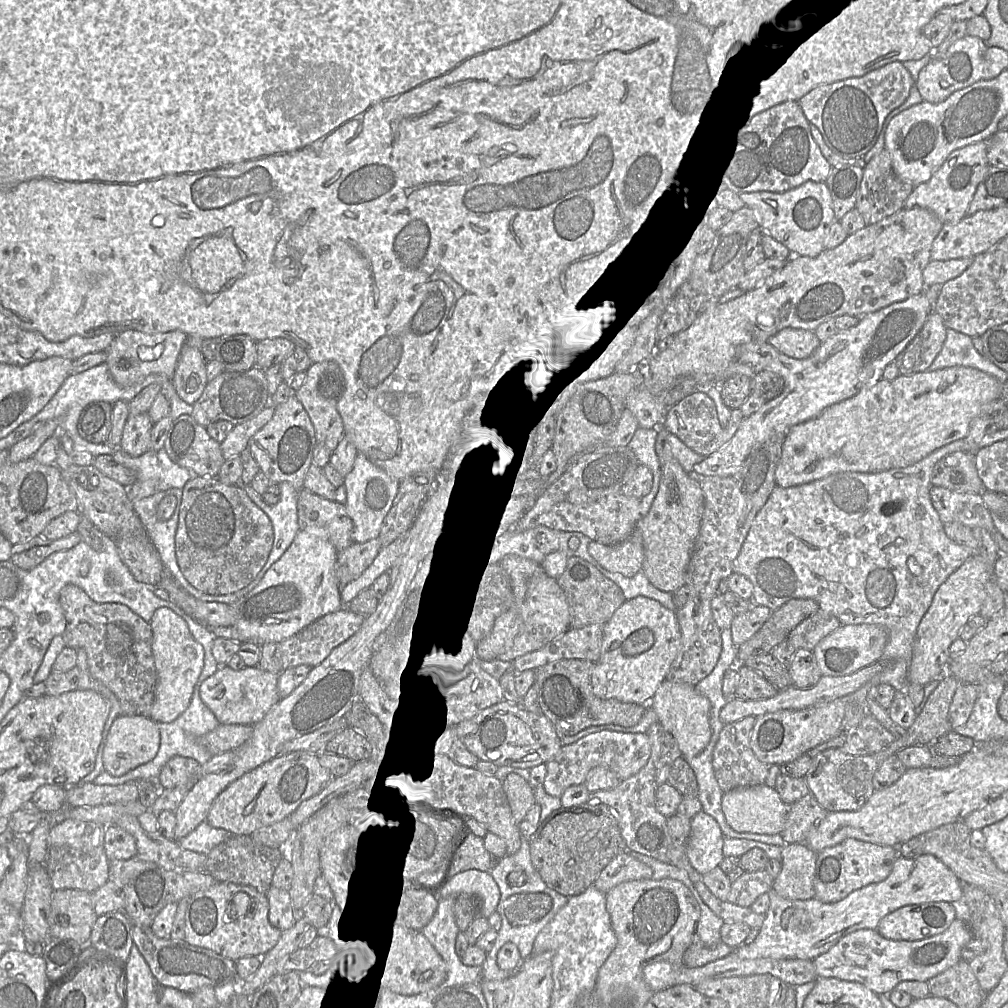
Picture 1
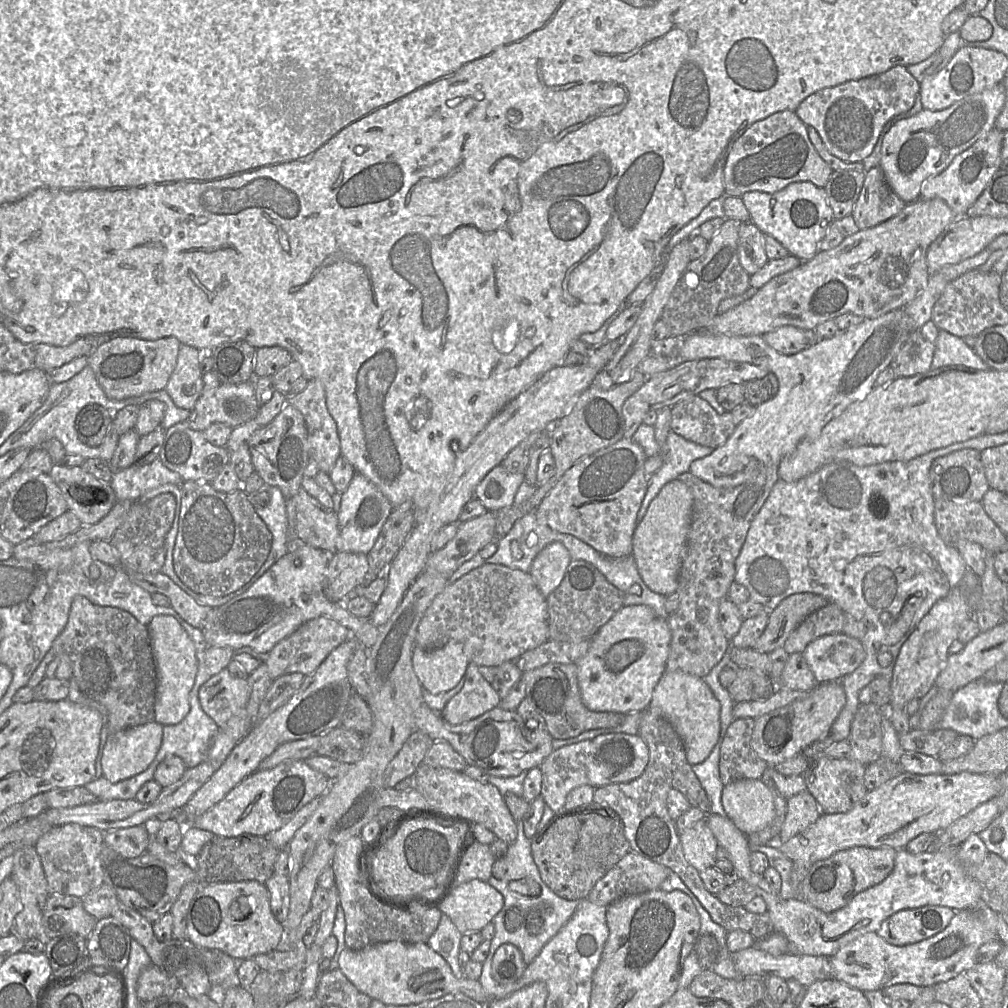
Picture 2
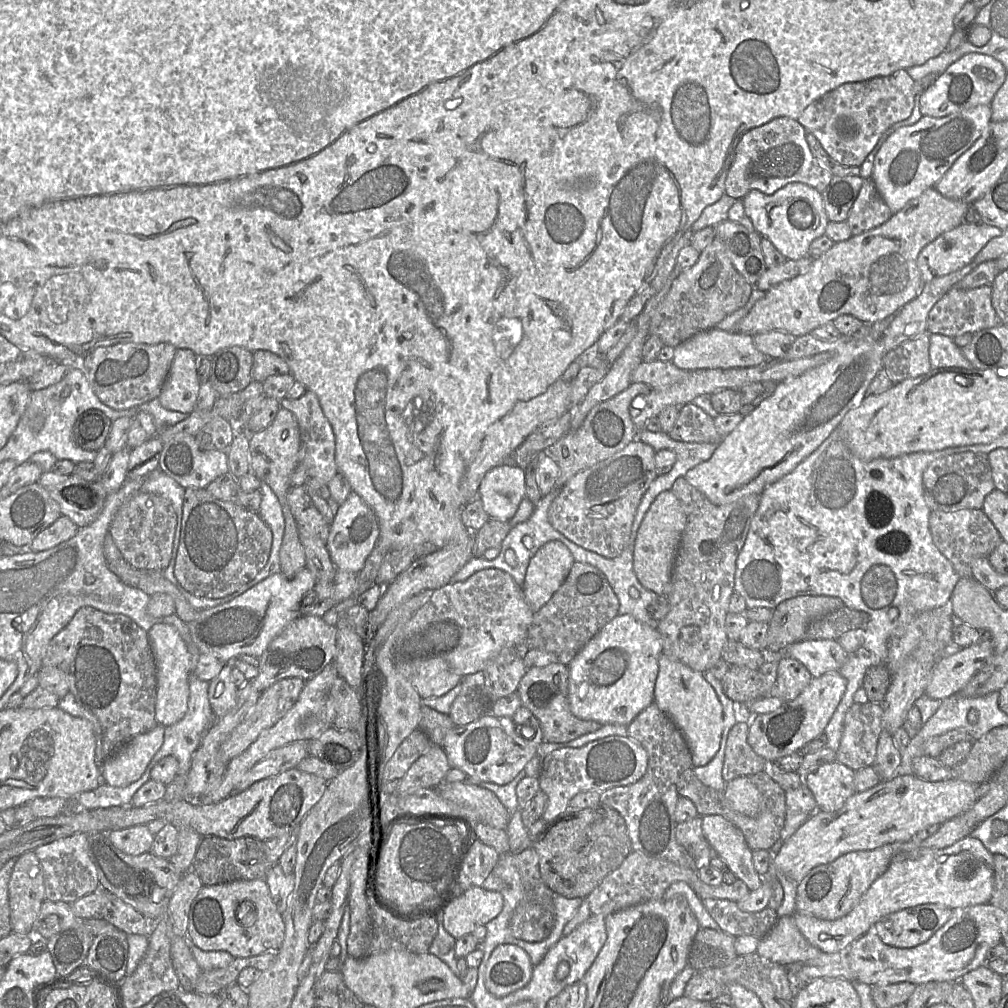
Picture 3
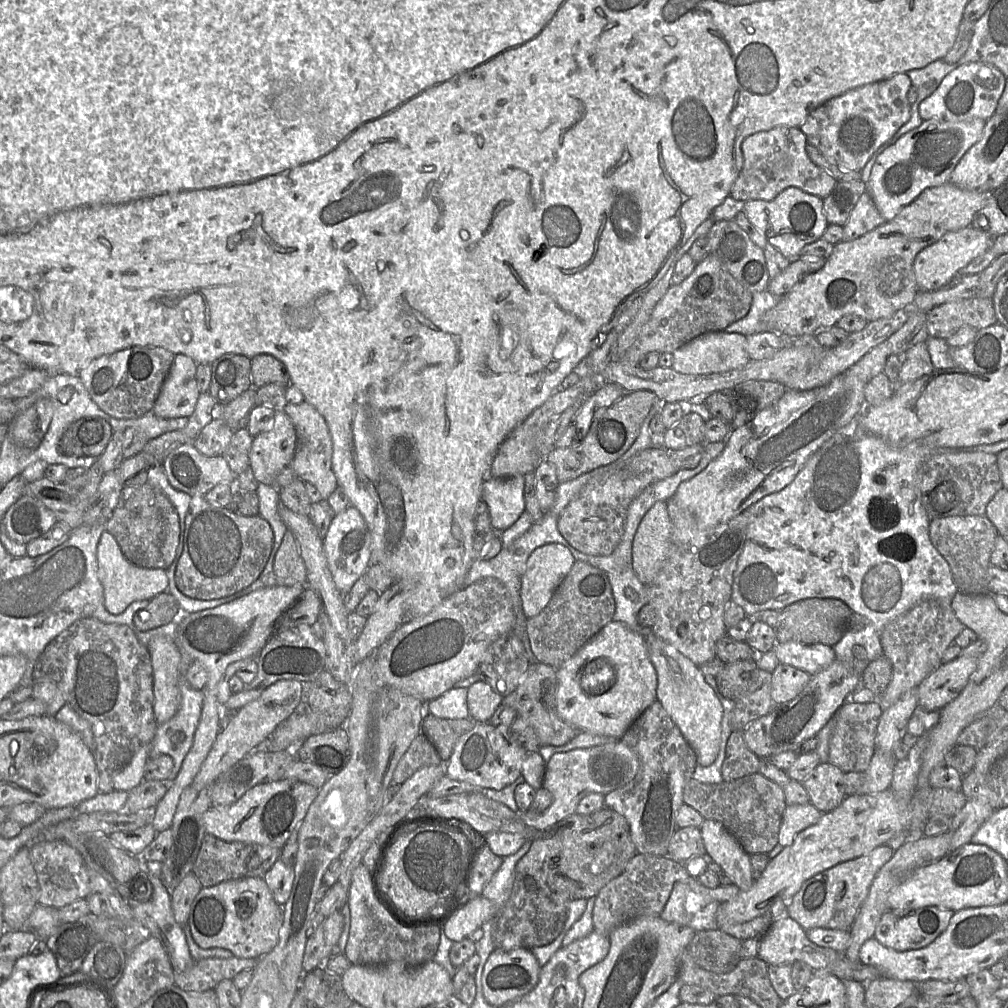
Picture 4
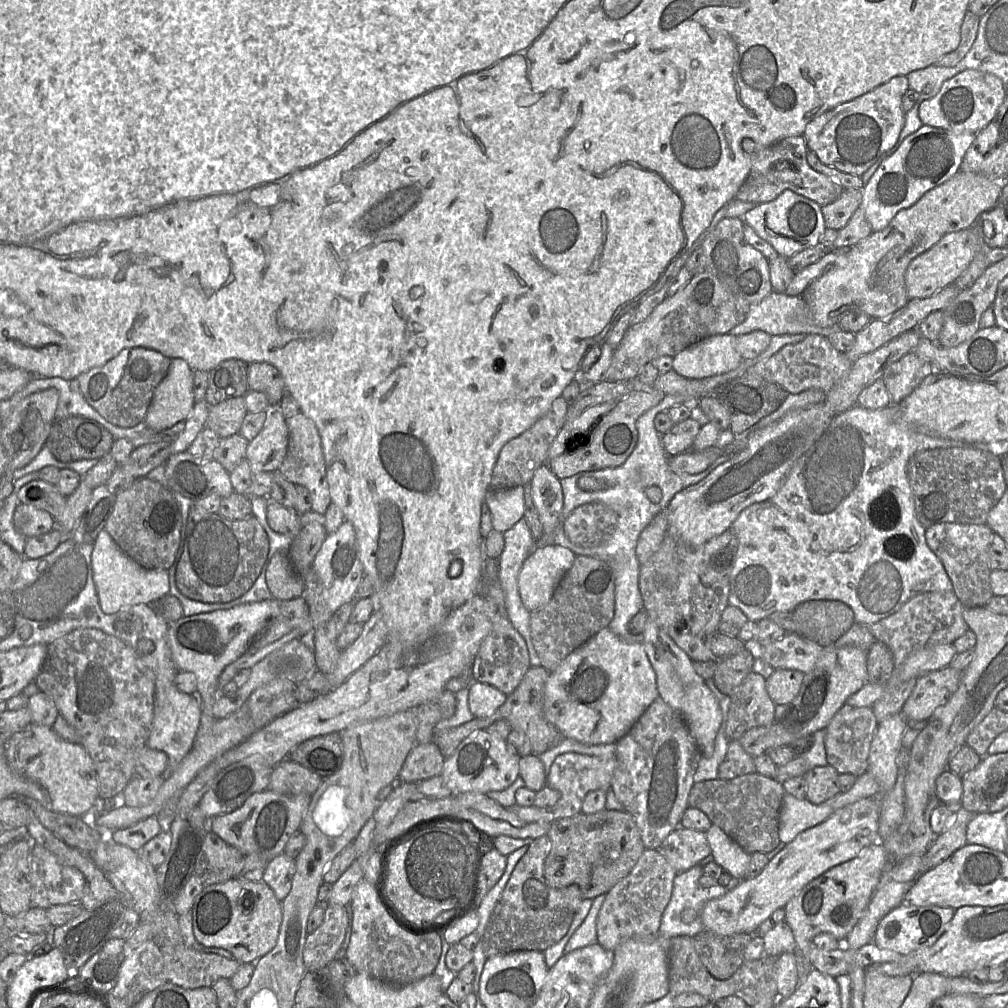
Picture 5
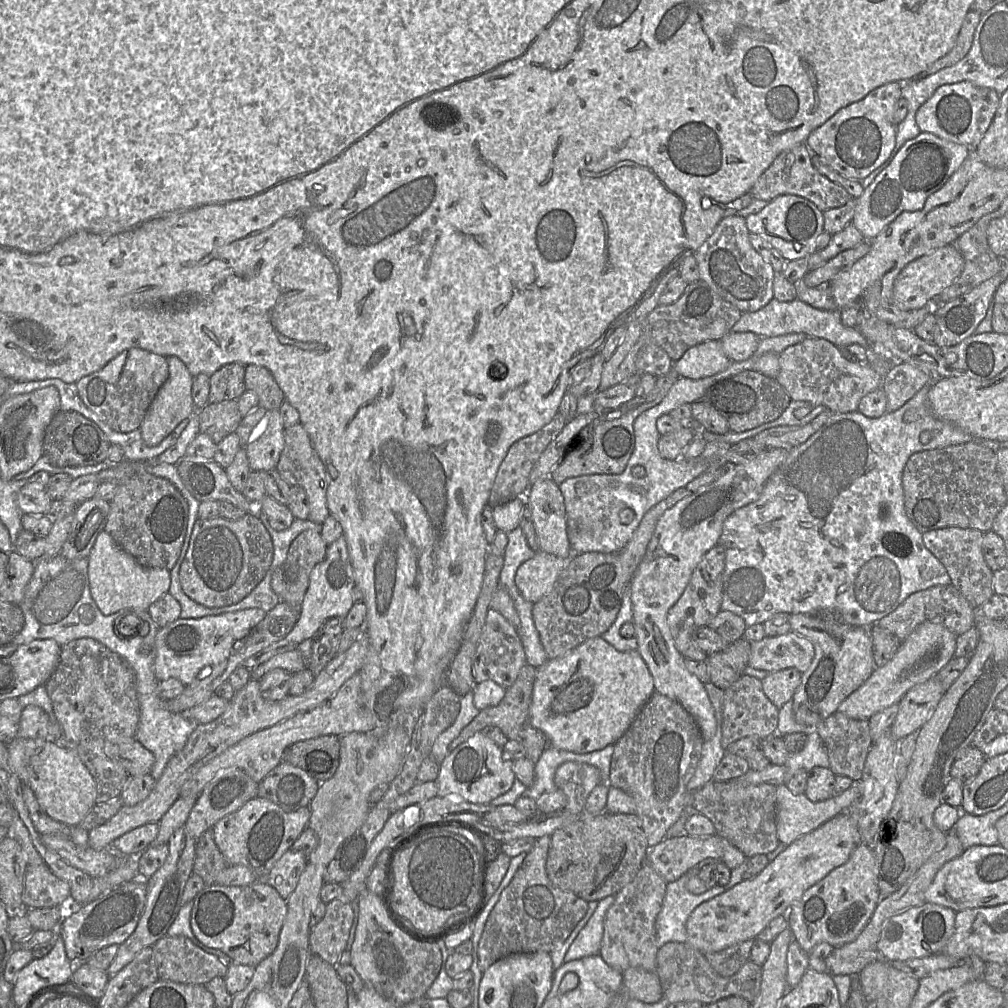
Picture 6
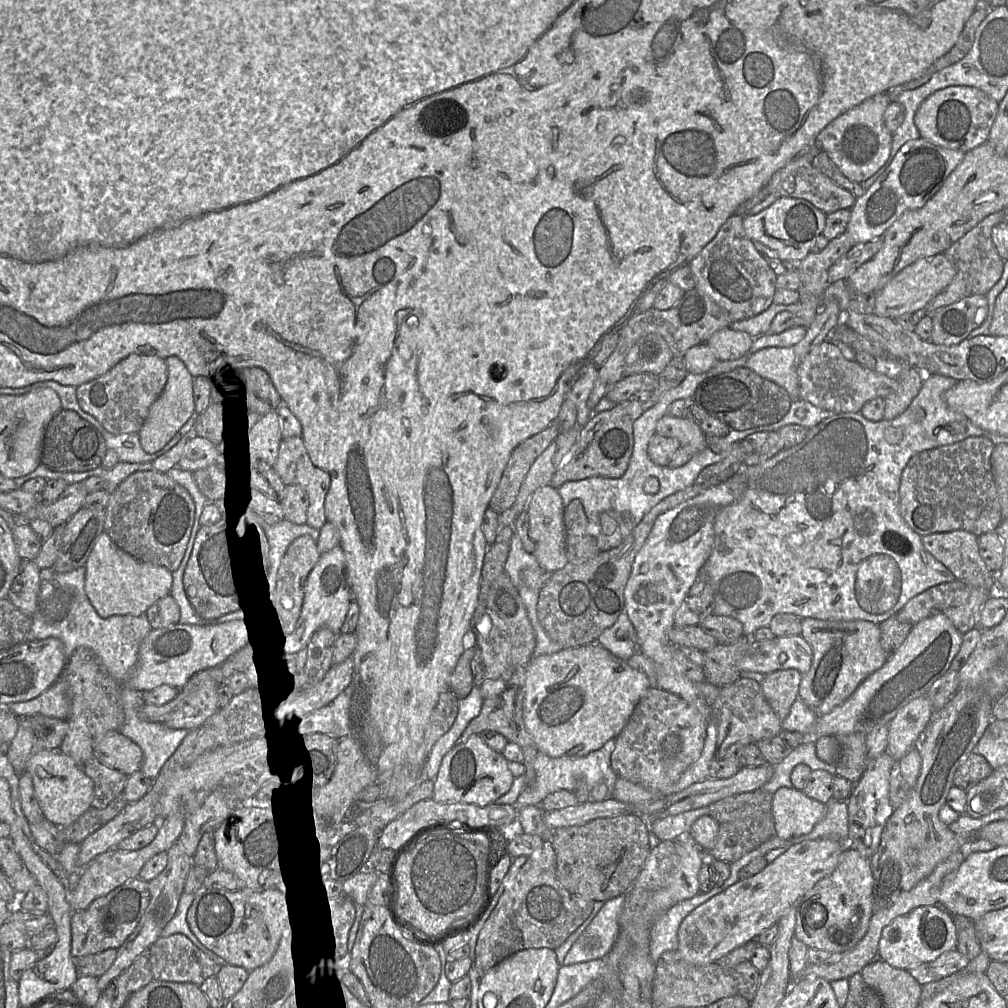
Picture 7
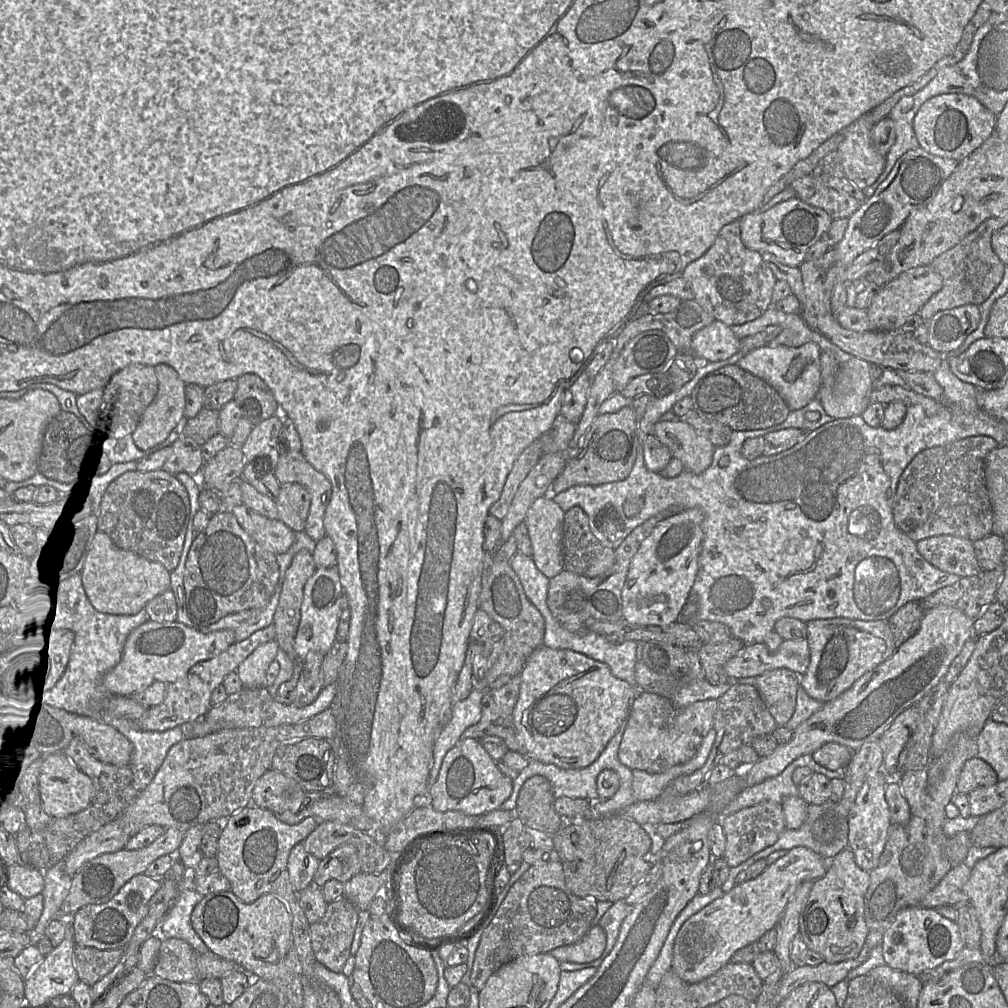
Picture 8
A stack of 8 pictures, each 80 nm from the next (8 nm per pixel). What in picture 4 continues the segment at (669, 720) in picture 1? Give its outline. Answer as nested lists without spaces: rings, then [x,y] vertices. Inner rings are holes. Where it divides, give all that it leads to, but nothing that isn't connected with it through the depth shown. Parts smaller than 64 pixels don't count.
[[[654,634],[647,637],[650,660],[657,673],[657,701],[659,701],[683,736],[694,749],[697,763],[706,767],[717,758],[722,734],[723,707],[700,667],[681,654],[674,646]]]

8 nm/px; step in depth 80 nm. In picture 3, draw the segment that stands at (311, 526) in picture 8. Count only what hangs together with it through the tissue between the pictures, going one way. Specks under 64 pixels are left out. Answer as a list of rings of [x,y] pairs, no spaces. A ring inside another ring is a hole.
[[[306,390],[298,399],[283,398],[280,401],[280,406],[291,411],[299,425],[301,437],[301,459],[299,464],[304,466],[308,477],[316,478],[328,484],[338,473],[335,462],[335,435],[317,395],[310,390]]]

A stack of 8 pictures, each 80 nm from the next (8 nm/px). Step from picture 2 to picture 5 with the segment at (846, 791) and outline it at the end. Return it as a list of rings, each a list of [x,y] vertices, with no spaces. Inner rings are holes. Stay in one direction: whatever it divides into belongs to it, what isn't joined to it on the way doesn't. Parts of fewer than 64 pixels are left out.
[[[829,764],[817,766],[805,774],[806,798],[812,804],[821,804],[840,793],[839,772]]]

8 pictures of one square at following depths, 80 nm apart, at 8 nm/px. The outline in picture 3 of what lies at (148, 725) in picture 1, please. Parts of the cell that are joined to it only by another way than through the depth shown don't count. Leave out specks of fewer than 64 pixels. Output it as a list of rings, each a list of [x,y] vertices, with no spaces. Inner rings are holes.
[[[157,725],[152,730],[133,737],[129,742],[121,746],[114,753],[108,756],[103,763],[102,778],[113,787],[124,787],[139,780],[152,758],[161,748],[164,741],[164,727]]]

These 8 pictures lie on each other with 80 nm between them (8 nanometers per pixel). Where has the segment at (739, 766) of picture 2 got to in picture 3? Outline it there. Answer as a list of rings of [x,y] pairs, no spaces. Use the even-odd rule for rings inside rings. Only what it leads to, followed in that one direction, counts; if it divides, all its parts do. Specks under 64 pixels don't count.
[[[739,719],[728,734],[722,768],[726,782],[764,771],[766,760],[756,754],[748,743],[750,721],[751,719]]]

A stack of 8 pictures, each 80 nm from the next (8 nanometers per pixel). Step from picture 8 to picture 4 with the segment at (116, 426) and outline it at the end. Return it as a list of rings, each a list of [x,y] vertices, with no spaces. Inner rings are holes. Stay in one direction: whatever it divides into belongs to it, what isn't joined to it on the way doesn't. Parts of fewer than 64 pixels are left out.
[[[128,347],[92,360],[78,376],[102,411],[118,419],[135,419],[152,410],[174,356],[162,347]]]

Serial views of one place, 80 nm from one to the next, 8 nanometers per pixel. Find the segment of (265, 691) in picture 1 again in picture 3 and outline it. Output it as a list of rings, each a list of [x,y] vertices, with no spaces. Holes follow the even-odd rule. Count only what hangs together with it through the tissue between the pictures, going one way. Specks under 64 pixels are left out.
[[[229,660],[219,675],[209,682],[208,700],[215,719],[226,715],[236,706],[239,688],[231,679],[234,666],[233,660]]]

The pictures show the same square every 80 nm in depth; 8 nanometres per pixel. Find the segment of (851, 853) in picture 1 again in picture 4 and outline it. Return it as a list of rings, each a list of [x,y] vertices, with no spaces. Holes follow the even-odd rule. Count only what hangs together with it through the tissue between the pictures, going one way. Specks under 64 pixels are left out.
[[[886,843],[868,854],[839,863],[814,875],[804,882],[790,901],[785,901],[788,915],[805,930],[828,928],[850,931],[874,878],[892,858],[893,852],[892,846]]]

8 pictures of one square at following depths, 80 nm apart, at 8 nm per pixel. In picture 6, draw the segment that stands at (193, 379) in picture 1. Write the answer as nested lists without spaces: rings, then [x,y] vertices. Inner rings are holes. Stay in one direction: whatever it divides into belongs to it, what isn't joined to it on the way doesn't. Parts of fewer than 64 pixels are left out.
[[[176,356],[167,357],[169,376],[160,387],[151,402],[139,429],[144,442],[148,446],[156,446],[165,439],[184,419],[190,418],[195,412],[192,398],[193,376],[184,362]]]

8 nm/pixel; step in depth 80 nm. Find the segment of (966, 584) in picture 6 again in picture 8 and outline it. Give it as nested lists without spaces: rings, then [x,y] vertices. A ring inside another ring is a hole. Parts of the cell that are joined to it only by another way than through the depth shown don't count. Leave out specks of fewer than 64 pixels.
[[[944,534],[922,539],[916,545],[925,560],[944,572],[962,578],[981,571],[969,539]]]

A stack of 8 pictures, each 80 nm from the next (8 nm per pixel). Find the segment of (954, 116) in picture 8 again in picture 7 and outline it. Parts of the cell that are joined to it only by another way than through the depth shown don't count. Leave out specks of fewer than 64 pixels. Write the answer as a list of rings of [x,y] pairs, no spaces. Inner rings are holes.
[[[949,86],[935,91],[917,109],[914,123],[920,137],[948,149],[964,153],[988,140],[999,103],[982,90],[971,86]]]

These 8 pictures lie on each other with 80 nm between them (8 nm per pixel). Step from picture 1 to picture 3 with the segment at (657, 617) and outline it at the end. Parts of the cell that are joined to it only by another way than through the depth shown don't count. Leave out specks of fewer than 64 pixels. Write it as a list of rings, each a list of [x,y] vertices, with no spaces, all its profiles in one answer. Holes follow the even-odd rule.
[[[618,614],[607,623],[570,661],[569,705],[577,718],[607,724],[628,726],[655,700],[655,685],[659,673],[659,657],[663,645],[656,627],[636,620],[632,615]]]

